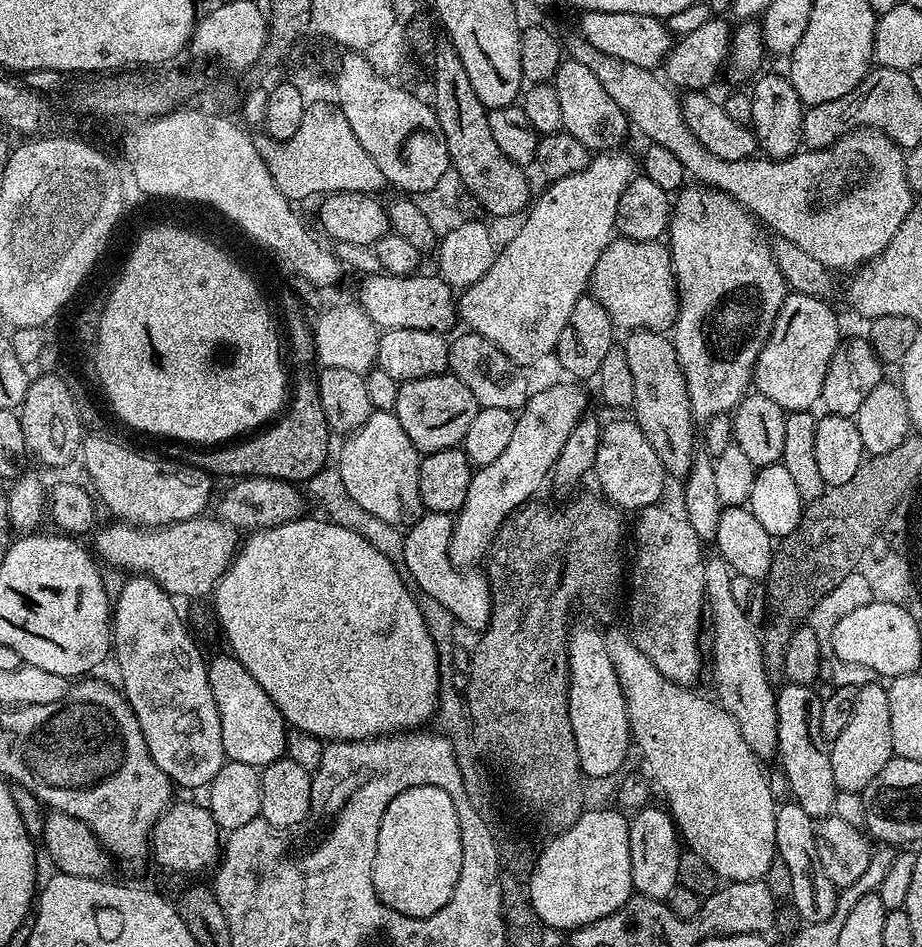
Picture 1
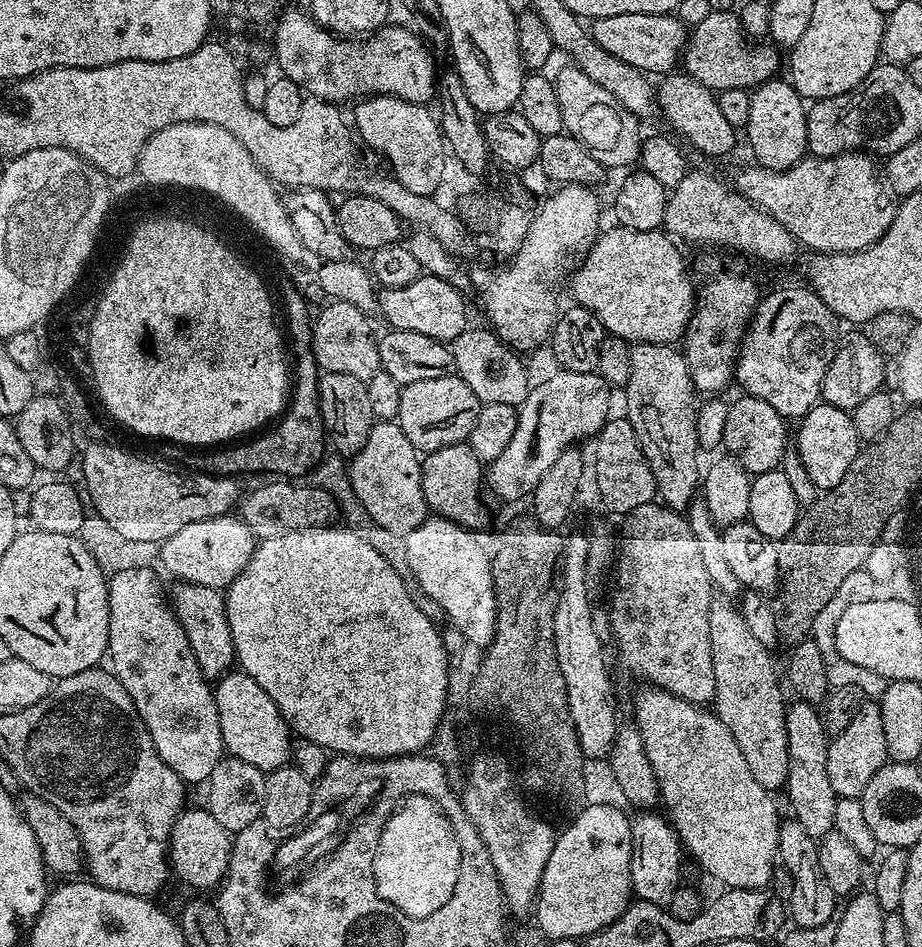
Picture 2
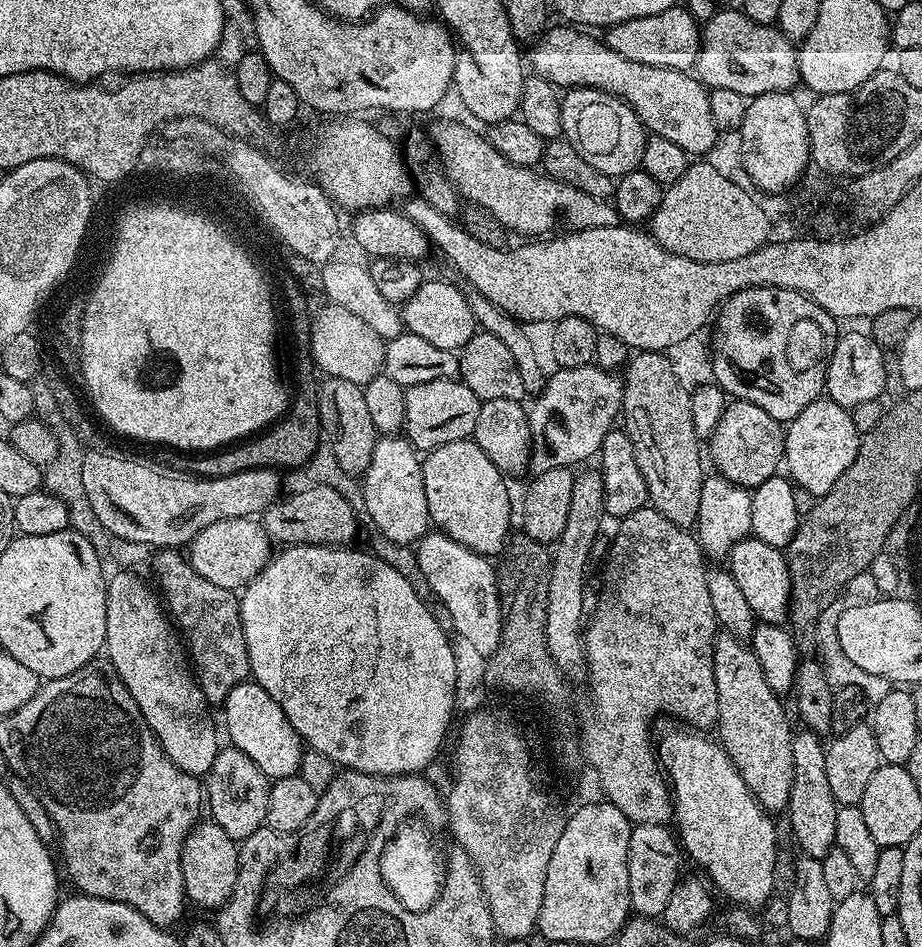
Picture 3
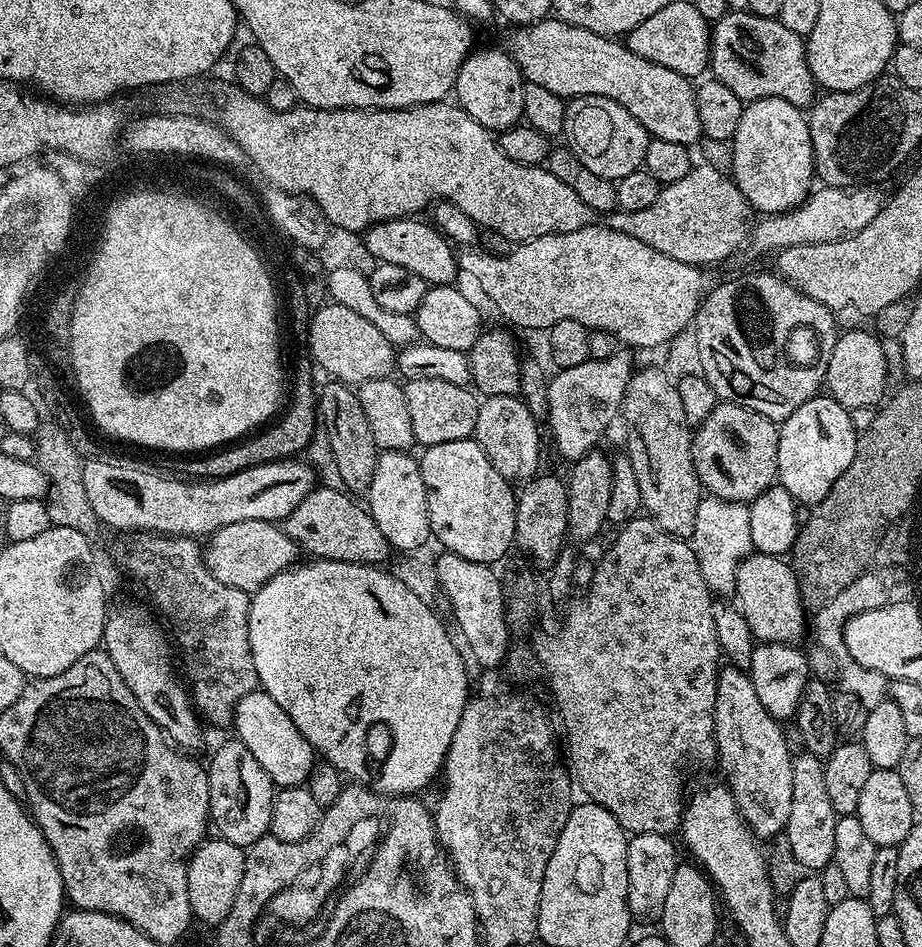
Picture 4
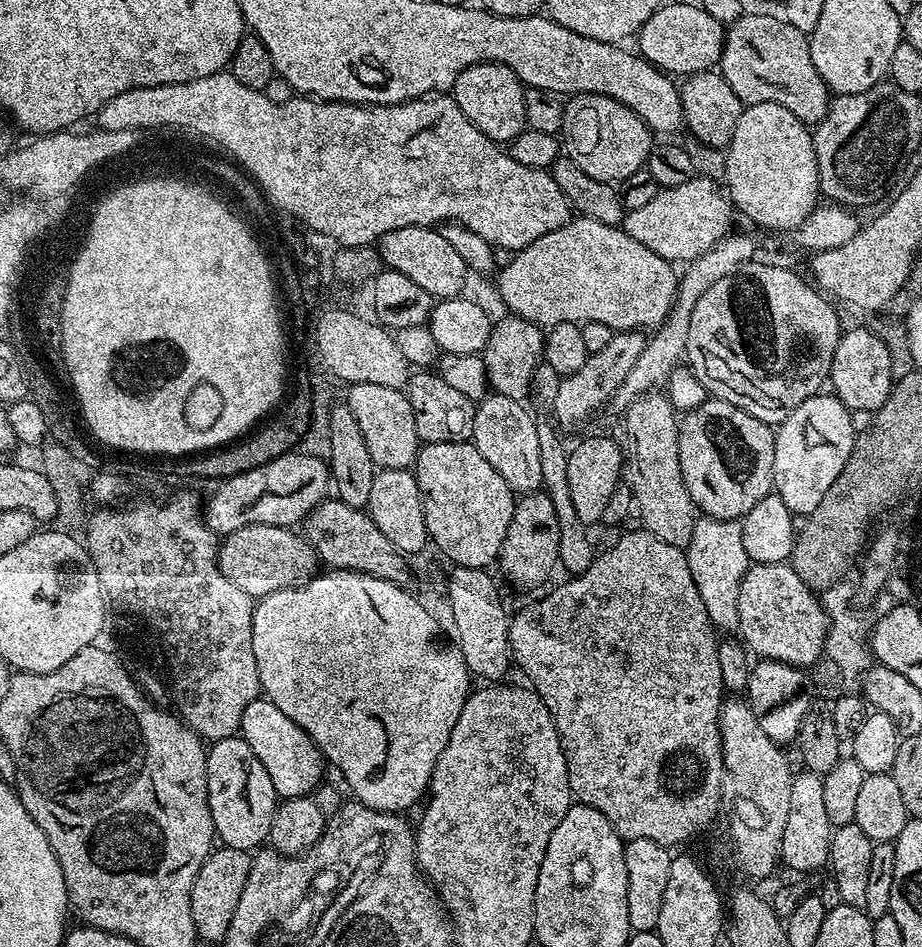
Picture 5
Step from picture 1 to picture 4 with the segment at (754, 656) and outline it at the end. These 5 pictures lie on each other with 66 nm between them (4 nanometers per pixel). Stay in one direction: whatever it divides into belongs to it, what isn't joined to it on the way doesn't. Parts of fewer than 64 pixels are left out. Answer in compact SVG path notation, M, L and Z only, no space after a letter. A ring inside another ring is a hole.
M725 665L721 671L720 676L716 680L716 690L715 690L715 706L714 706L714 720L715 720L715 734L713 736L714 750L716 753L716 758L720 760L720 766L724 770L726 778L724 778L726 786L732 796L735 798L736 806L740 811L740 816L743 817L744 823L751 829L755 835L762 840L770 836L777 834L781 835L784 831L785 826L789 822L791 803L793 801L794 794L794 776L793 776L793 764L792 750L788 748L788 742L784 736L783 730L780 728L781 723L774 719L774 717L767 712L767 708L760 702L760 698L756 695L756 688L754 688L748 674L741 668L735 665Z

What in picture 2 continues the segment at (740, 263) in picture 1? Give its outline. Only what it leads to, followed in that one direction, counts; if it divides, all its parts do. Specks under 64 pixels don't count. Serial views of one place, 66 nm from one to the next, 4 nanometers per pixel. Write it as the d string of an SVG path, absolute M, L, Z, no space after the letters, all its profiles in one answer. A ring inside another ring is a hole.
M720 268L705 278L704 285L699 285L696 308L682 337L682 351L697 393L720 394L728 383L733 383L736 357L761 299L762 291L755 278L740 268Z

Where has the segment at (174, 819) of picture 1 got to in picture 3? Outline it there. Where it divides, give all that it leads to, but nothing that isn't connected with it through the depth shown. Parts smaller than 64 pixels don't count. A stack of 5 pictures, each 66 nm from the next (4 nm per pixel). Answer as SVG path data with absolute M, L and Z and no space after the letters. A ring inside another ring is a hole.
M214 822L197 823L192 829L192 833L186 838L186 842L182 846L182 878L184 879L184 894L189 901L192 900L200 908L213 908L219 910L228 903L231 898L231 892L235 888L235 882L239 874L239 847L237 841L230 838L230 834L226 834L226 830L222 830L222 826L218 826Z

